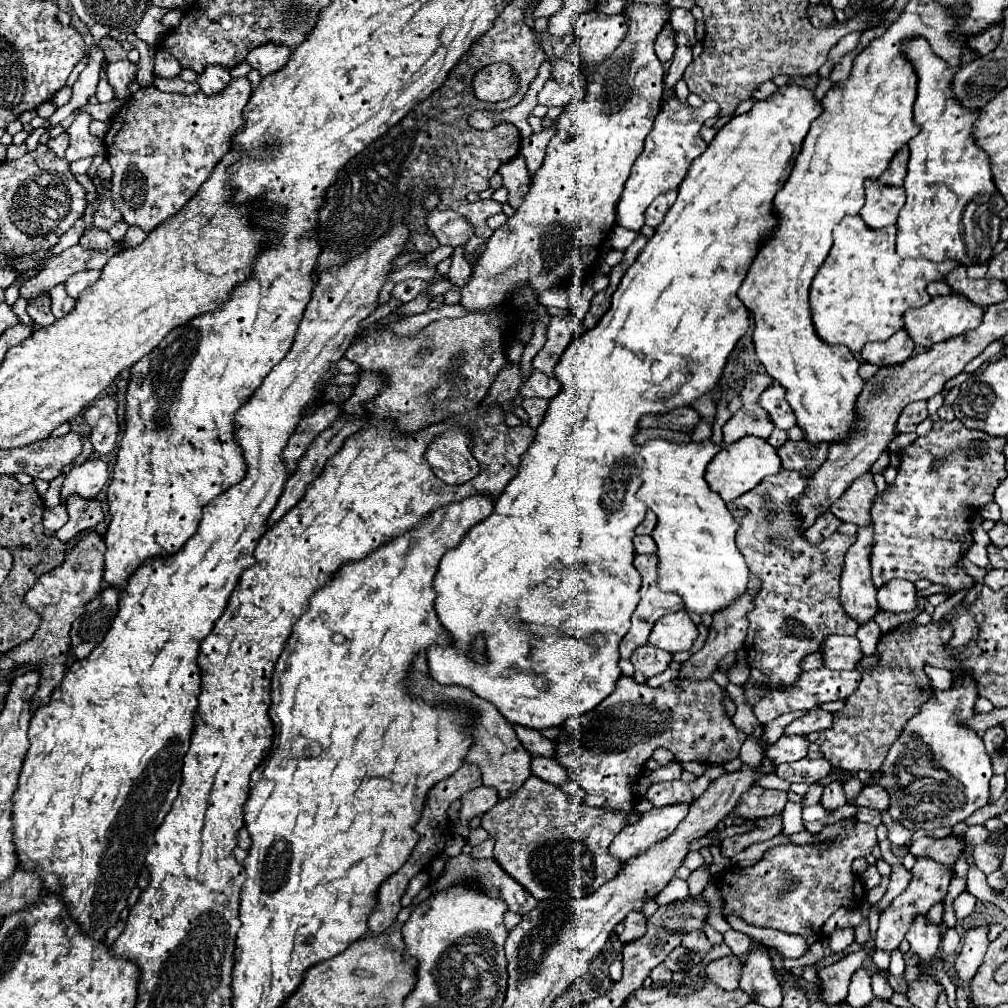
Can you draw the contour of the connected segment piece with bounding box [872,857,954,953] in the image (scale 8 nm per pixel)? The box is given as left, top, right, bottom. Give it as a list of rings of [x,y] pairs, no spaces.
[[[918,857],[916,859],[916,865],[912,867],[912,883],[880,915],[880,927],[876,931],[876,939],[874,939],[872,949],[874,951],[888,951],[888,953],[894,951],[902,943],[902,939],[904,939],[908,927],[914,923],[916,915],[924,915],[924,913],[930,911],[932,905],[944,901],[952,877],[954,877],[954,865],[934,863],[930,857]]]

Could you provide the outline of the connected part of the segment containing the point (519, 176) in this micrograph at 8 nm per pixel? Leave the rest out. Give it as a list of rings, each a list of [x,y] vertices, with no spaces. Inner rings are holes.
[[[516,155],[512,161],[508,161],[506,165],[500,167],[498,171],[504,179],[504,187],[508,191],[508,203],[518,209],[524,195],[528,193],[530,187],[530,173],[526,169],[526,161],[522,155]]]

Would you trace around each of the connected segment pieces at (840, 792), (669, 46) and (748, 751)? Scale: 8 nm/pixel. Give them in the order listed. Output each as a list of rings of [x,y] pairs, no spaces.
[[[832,781],[830,785],[824,787],[820,803],[826,809],[838,809],[838,807],[842,807],[846,803],[846,795],[844,795],[844,787],[842,785],[844,785],[842,781]]]
[[[664,27],[656,39],[656,55],[662,63],[668,63],[672,61],[672,55],[674,55],[674,49],[676,49],[676,43],[674,43],[674,31],[672,27]]]
[[[747,738],[740,749],[739,758],[741,762],[752,767],[752,769],[758,769],[762,757],[763,751],[758,745],[758,741],[755,738]]]

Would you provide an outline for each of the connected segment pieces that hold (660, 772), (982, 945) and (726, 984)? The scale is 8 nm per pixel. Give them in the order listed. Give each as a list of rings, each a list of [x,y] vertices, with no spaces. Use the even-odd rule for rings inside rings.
[[[672,761],[672,763],[666,763],[662,767],[658,767],[656,771],[652,771],[648,775],[648,779],[652,783],[662,783],[662,781],[674,781],[674,779],[680,779],[682,775],[682,765],[678,761]]]
[[[978,925],[974,929],[964,931],[964,945],[962,945],[962,951],[954,963],[956,979],[962,981],[964,985],[968,985],[972,981],[978,967],[982,965],[982,959],[990,945],[988,927],[990,925]]]
[[[736,955],[716,959],[706,967],[706,975],[712,983],[716,983],[722,989],[728,989],[728,991],[738,989],[740,977],[742,977],[742,961]]]

